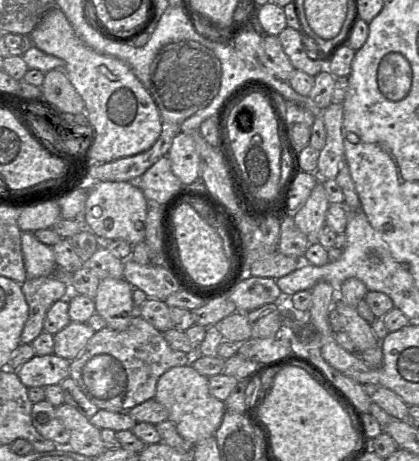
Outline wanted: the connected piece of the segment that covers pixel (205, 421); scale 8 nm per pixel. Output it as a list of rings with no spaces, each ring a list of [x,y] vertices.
[[[190,363],[172,367],[162,374],[154,399],[168,410],[168,419],[175,424],[178,433],[194,445],[215,435],[227,411],[225,401],[211,394],[208,377],[198,373]]]

